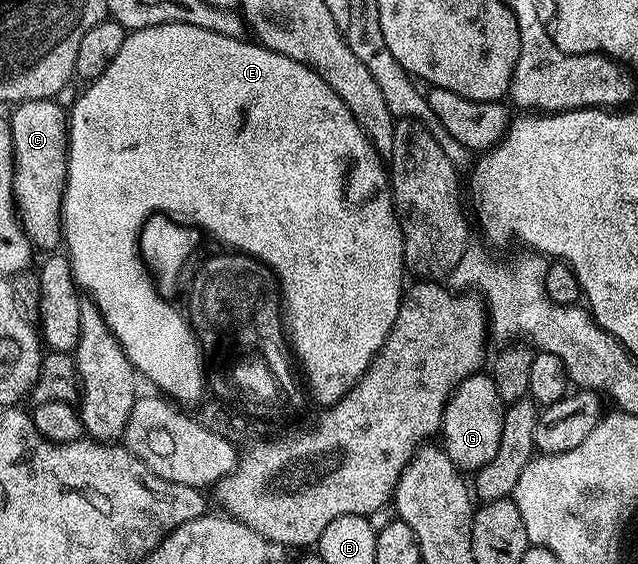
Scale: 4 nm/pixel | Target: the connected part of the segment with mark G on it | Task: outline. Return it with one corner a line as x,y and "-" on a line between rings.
478,374
465,379
445,403
445,417
441,419
440,435
445,436
443,447
453,465
465,474
476,473
478,468
487,466
487,462
495,458
495,450
499,450
504,417
505,408
492,375

